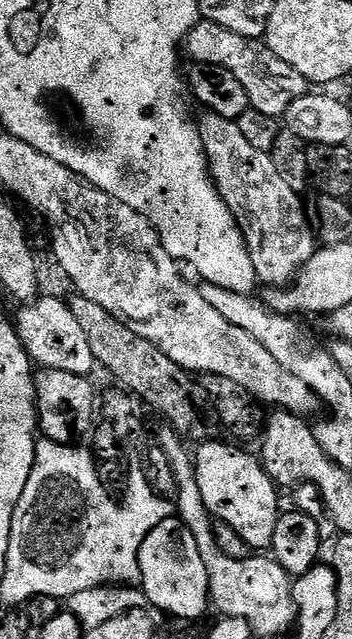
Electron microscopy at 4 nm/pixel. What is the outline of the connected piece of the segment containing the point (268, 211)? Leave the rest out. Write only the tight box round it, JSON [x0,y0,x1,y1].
[199,112,318,287]

